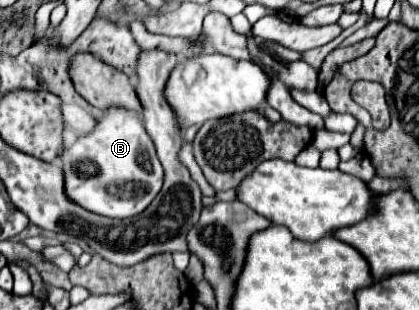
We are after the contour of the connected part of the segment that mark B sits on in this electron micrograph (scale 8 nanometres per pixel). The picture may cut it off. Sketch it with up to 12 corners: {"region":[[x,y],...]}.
{"region":[[104,112],[62,152],[66,194],[110,218],[164,182],[142,118]]}

